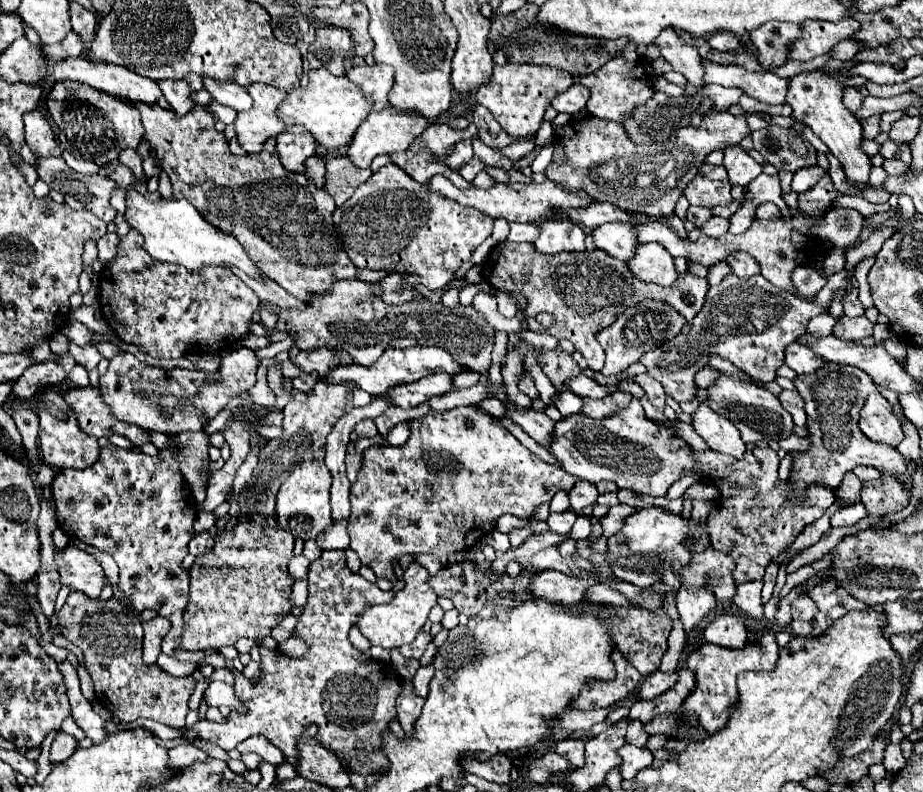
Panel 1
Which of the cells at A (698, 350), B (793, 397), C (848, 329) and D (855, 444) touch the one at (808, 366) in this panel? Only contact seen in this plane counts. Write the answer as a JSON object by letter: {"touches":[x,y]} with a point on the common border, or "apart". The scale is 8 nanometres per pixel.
{"A":{"touches":[785,350]},"B":"apart","C":"apart","D":{"touches":[812,372]}}

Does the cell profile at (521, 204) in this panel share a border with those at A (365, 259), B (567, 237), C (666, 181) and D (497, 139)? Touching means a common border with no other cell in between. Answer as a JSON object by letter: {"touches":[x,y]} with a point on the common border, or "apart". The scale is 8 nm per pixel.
{"A":{"touches":[458,202]},"B":{"touches":[547,218]},"C":{"touches":[569,190]},"D":"apart"}

